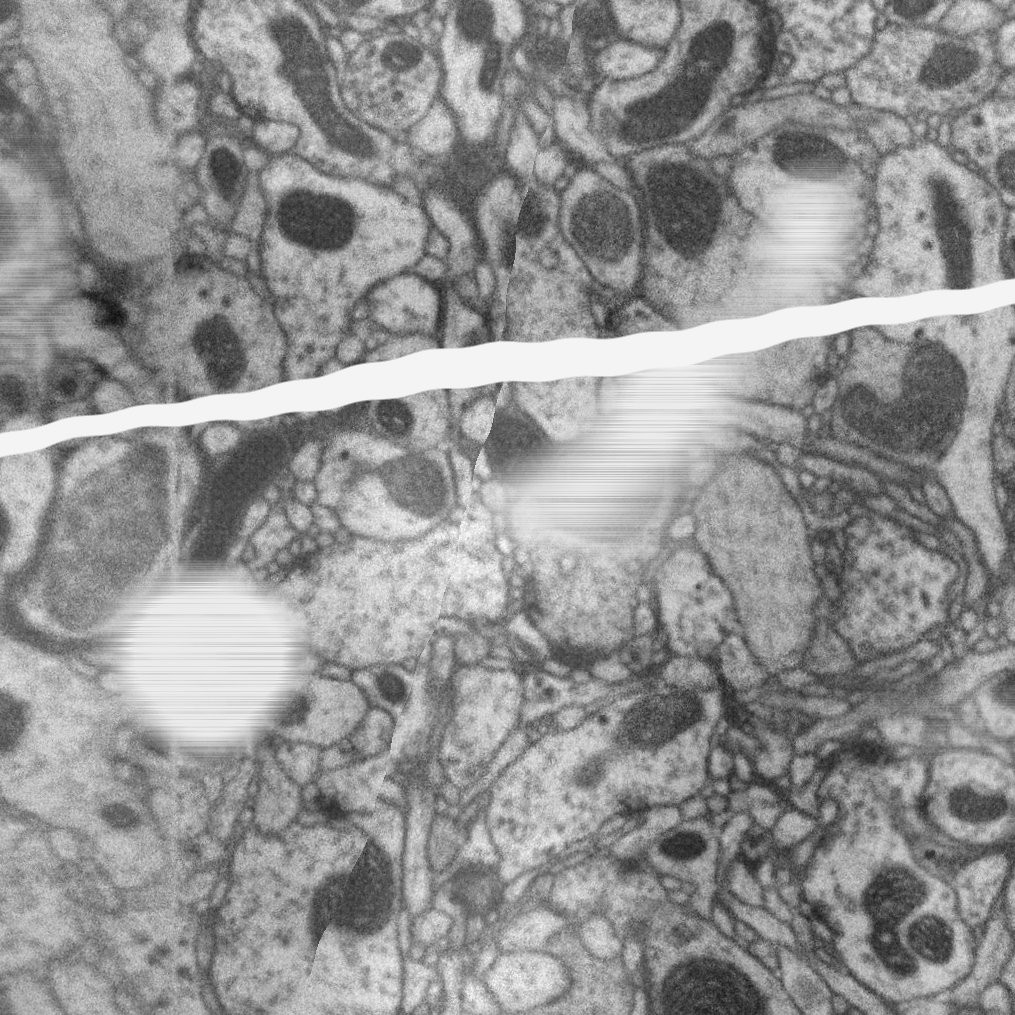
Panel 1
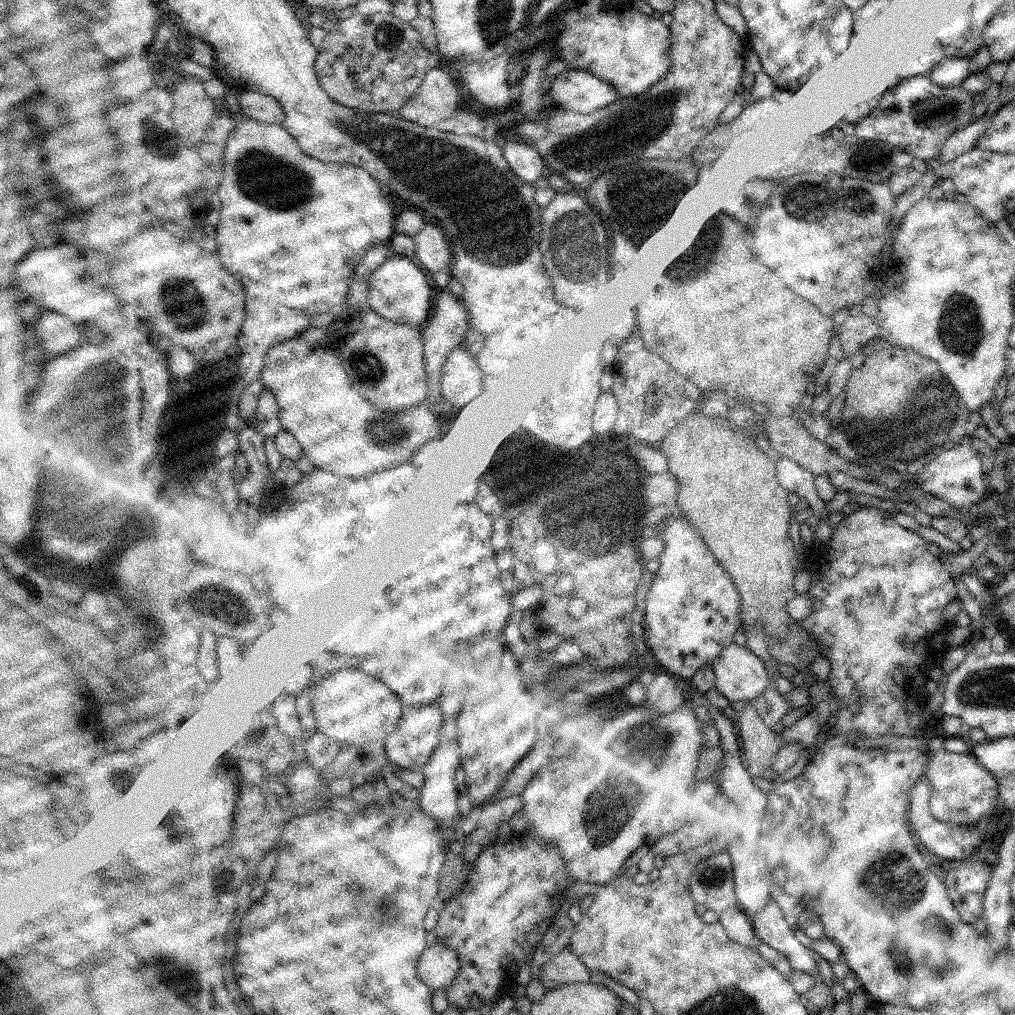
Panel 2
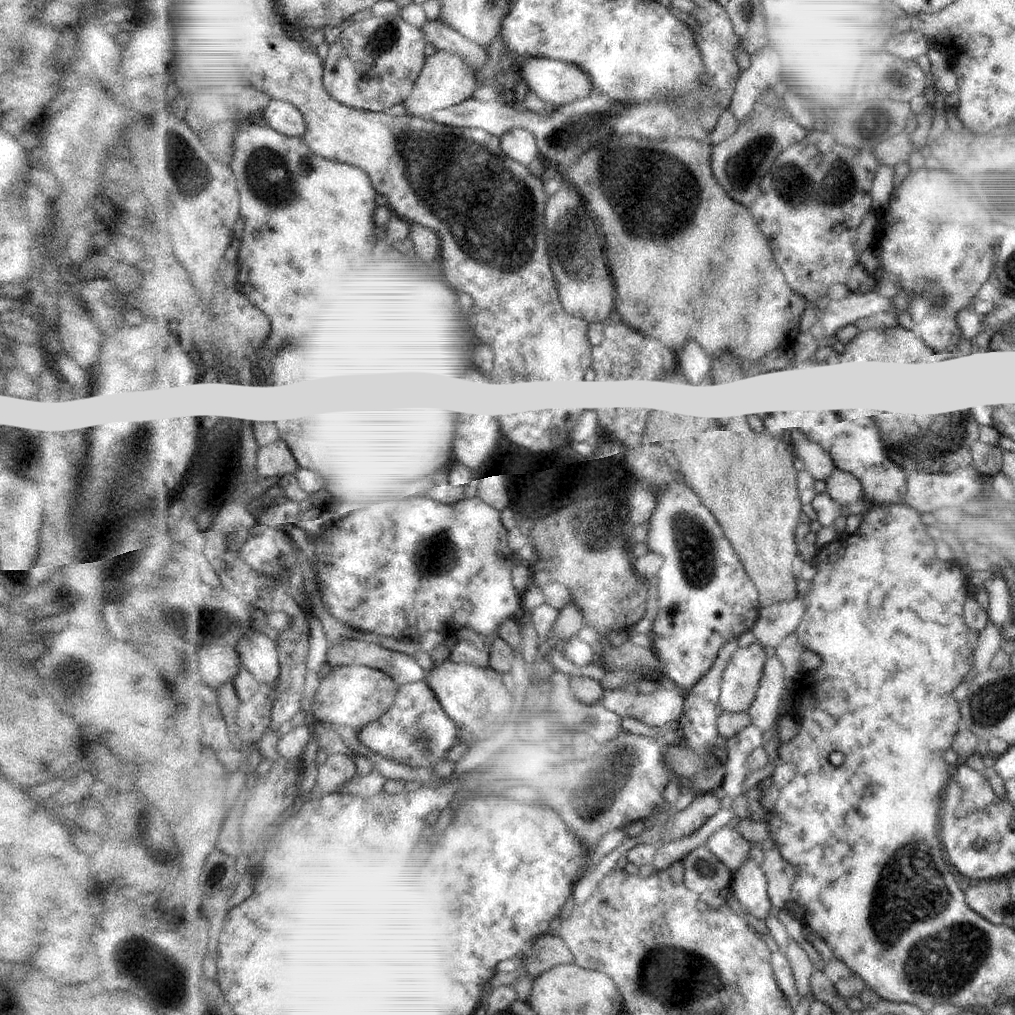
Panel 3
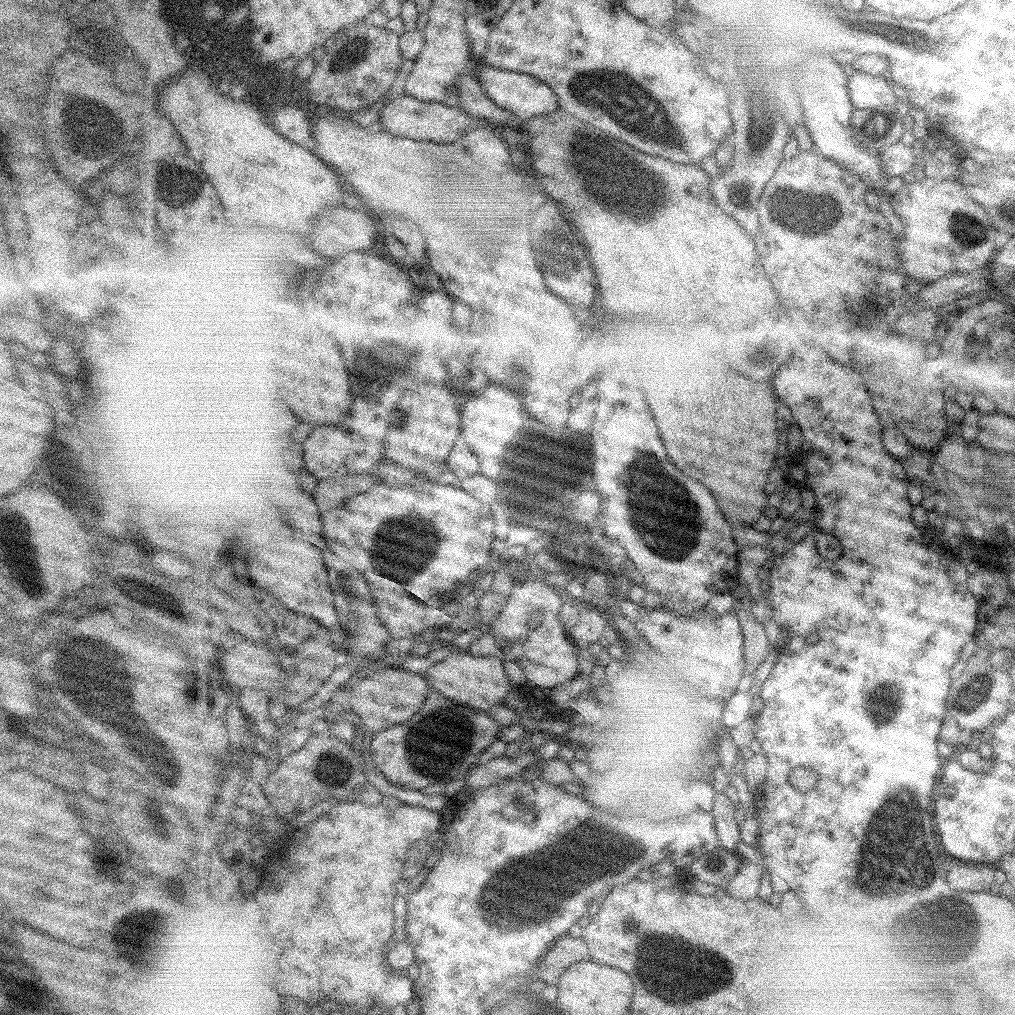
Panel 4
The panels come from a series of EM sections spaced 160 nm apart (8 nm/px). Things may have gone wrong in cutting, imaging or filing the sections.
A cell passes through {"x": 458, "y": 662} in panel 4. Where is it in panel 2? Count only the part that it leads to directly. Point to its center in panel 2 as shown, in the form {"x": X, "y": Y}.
{"x": 496, "y": 731}

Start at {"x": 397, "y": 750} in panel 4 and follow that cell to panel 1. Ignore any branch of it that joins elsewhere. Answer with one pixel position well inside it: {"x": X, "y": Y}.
{"x": 377, "y": 732}

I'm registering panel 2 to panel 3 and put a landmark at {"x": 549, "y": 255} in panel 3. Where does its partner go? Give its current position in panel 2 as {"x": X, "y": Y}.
{"x": 544, "y": 256}

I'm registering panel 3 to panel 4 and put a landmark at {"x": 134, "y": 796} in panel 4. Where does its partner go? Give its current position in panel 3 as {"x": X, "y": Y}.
{"x": 124, "y": 814}

